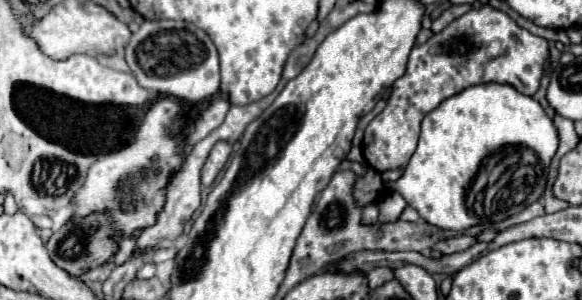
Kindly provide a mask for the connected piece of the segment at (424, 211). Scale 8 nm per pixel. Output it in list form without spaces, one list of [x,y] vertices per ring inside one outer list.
[[[509,84],[471,86],[453,98],[447,98],[423,118],[417,150],[401,178],[391,182],[391,186],[429,224],[461,232],[475,224],[501,222],[539,200],[545,190],[549,162],[555,156],[557,146],[559,134],[553,120],[531,96],[519,94]]]

